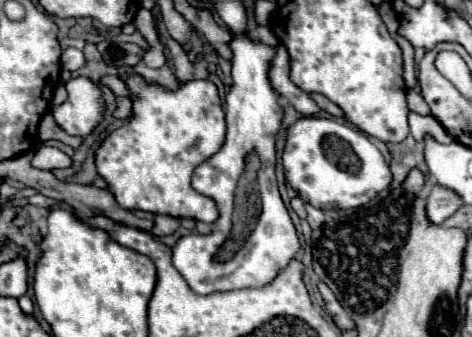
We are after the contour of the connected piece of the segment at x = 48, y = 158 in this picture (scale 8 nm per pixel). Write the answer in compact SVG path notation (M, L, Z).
M41 144L35 150L31 164L35 168L41 168L41 166L71 166L71 158L67 154L63 154L59 148L51 148L47 144Z

